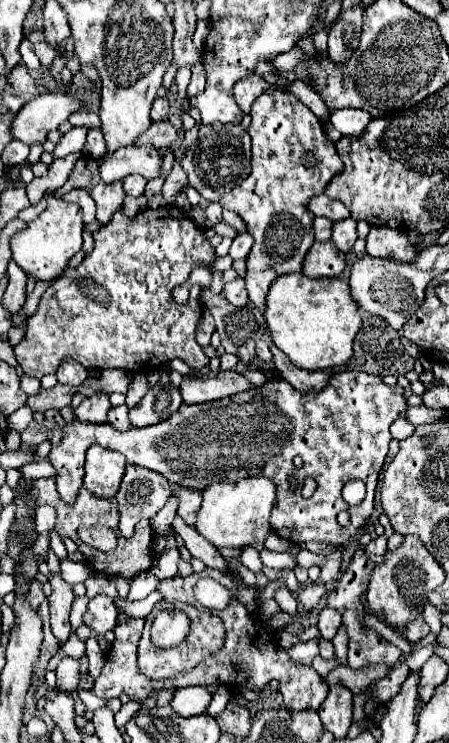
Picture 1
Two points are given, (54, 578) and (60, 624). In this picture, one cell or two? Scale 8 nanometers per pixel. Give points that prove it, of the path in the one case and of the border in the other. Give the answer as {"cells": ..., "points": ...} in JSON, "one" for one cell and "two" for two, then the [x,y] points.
{"cells":"one","points":[[59,602]]}

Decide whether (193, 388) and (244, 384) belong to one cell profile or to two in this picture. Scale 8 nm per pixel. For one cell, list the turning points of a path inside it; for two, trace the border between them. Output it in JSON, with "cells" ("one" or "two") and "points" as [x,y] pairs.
{"cells":"one","points":[[218,388]]}

